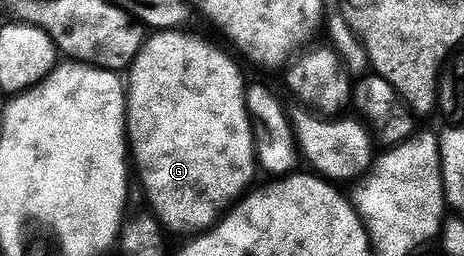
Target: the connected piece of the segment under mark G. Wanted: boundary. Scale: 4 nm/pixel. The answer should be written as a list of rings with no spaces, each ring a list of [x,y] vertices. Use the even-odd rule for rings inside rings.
[[[165,29],[156,31],[145,40],[144,46],[136,61],[130,67],[126,77],[126,92],[128,95],[128,140],[130,153],[134,158],[134,165],[140,168],[140,181],[144,184],[144,193],[148,196],[147,204],[150,206],[160,224],[169,234],[188,233],[187,235],[199,235],[207,233],[219,224],[220,220],[238,201],[241,200],[253,188],[256,173],[258,174],[258,162],[256,160],[256,140],[252,134],[252,120],[248,114],[248,85],[244,81],[244,73],[240,65],[224,49],[219,49],[212,41],[204,37],[195,37],[189,31],[179,29]]]

